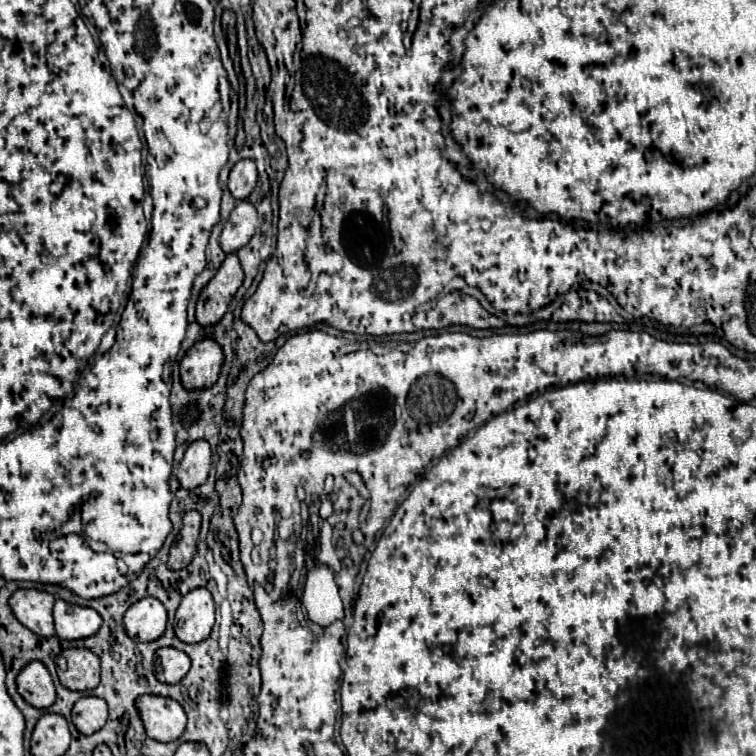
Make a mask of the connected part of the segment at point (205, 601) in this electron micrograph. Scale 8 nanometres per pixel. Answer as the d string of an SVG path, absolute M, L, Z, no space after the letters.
M206 587L192 589L176 609L174 633L184 643L200 643L208 639L214 625L214 601Z

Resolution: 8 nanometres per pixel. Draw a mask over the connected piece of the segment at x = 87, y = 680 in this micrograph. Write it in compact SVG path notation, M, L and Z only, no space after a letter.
M64 649L56 659L60 683L66 689L86 691L100 683L100 659L90 649Z

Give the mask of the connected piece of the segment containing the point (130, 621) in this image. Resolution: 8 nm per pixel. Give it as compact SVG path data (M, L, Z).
M144 597L130 605L124 615L126 633L134 641L154 641L166 629L166 609L154 597Z

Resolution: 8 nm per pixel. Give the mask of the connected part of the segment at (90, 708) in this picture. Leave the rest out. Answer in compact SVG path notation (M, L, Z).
M92 695L82 697L76 701L72 709L72 721L76 729L84 735L92 735L98 729L102 729L106 719L108 719L108 705L100 697L92 697Z

